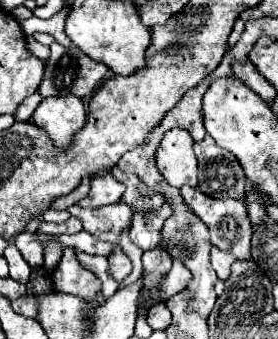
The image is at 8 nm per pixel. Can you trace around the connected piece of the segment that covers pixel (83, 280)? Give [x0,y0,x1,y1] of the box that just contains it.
[51,249,101,299]

